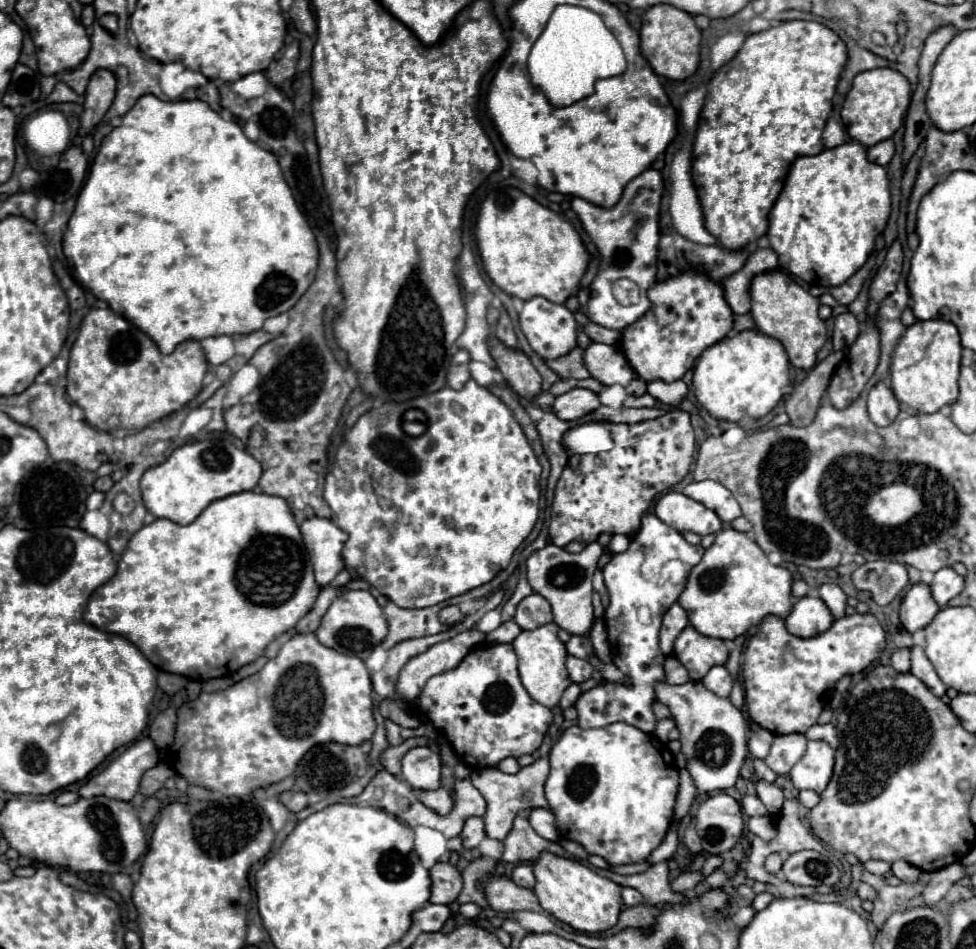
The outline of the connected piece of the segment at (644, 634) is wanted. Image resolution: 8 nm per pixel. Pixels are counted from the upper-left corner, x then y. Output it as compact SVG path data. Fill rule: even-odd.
M654 513L642 517L640 531L630 539L624 553L616 553L604 565L604 585L610 603L606 607L606 629L612 651L612 663L630 677L632 685L602 683L580 695L576 701L578 725L582 729L606 727L610 723L628 723L644 733L654 733L656 717L652 713L654 683L664 681L664 655L658 647L658 633L664 613L676 603L686 587L686 579L704 555L702 545L690 545L682 533L662 523Z

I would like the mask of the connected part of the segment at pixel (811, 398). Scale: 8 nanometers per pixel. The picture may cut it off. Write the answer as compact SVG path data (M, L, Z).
M834 351L824 361L820 361L798 387L794 387L794 391L786 399L786 413L790 417L790 425L804 427L804 425L812 423L812 419L816 417L816 411L820 407L822 393L826 391L832 375L842 359L844 359L844 353Z

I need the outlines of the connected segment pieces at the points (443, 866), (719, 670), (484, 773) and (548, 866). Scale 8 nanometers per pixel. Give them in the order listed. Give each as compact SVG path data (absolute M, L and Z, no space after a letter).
M436 863L430 869L430 877L432 877L430 903L442 903L442 905L454 903L462 889L460 871L452 863Z
M718 665L706 673L706 677L702 679L702 685L720 697L728 697L732 689L732 675L726 671L724 665Z
M546 757L536 759L528 767L522 767L516 775L506 775L496 767L486 767L486 769L480 769L480 771L472 773L470 781L484 795L484 799L488 803L488 811L484 815L484 825L486 825L486 835L490 839L500 839L502 841L508 835L508 831L512 827L512 821L518 815L516 811L534 809L534 807L548 807L546 797L544 797L544 783L546 783L548 773L550 773L550 767L548 767Z
M542 853L540 859L534 863L534 877L536 877L534 893L540 905L548 913L552 913L558 921L568 923L572 929L582 933L600 933L616 925L618 915L624 907L620 897L622 887L594 873L580 861L556 857L552 853Z

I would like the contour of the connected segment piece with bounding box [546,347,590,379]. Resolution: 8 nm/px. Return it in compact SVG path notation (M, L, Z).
M574 347L574 351L570 351L570 355L562 355L562 359L552 359L546 361L546 365L558 373L562 379L586 379L590 377L590 373L586 371L584 363L582 363L582 349Z

